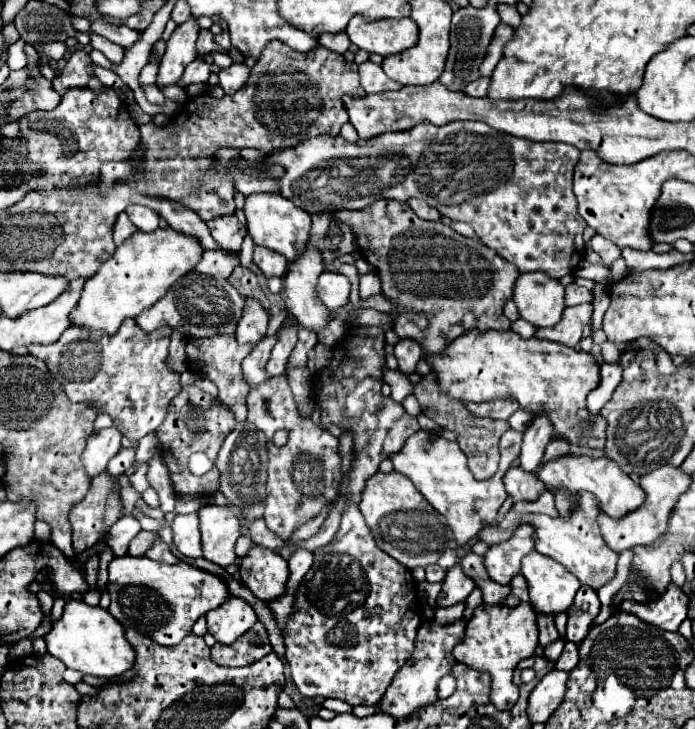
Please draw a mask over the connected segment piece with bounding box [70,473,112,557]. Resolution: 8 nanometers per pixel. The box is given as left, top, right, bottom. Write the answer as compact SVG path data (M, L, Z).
M108 473L98 475L98 479L92 481L92 487L84 501L80 501L72 513L70 513L70 523L72 523L72 549L74 555L78 557L96 541L100 539L102 533L102 515L106 509L106 497L112 491L112 483Z

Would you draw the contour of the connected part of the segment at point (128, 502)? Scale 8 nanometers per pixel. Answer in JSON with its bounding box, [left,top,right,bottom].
[120,475,140,515]

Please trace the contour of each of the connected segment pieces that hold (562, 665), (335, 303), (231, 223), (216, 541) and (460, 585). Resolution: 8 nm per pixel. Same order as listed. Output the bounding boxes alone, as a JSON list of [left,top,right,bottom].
[[556,641,580,671],[316,271,350,311],[208,215,246,253],[198,505,240,567],[436,565,476,607]]

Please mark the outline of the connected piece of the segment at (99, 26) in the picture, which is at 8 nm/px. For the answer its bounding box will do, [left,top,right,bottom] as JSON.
[90,19,140,47]

